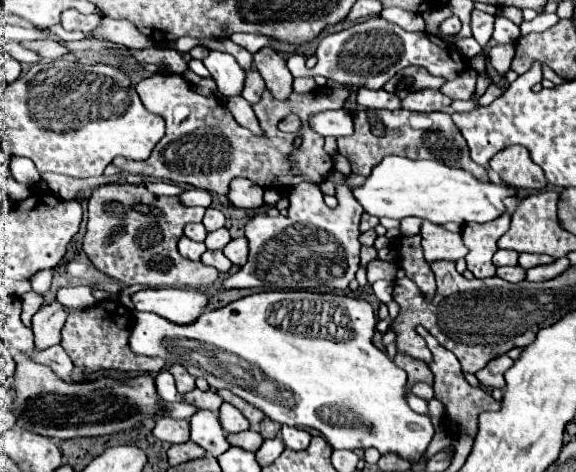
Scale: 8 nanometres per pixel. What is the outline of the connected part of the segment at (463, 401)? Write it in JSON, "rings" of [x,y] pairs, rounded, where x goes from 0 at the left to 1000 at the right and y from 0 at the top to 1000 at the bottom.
{"rings":[[[724,693],[724,706],[741,722],[748,748],[752,748],[752,765],[745,769],[752,794],[755,794],[755,811],[752,811],[752,824],[755,824],[755,841],[773,858],[773,896],[776,905],[783,909],[783,917],[811,917],[811,922],[828,922],[828,883],[839,875],[839,871],[863,871],[866,867],[866,854],[835,820],[818,820],[807,799],[804,799],[804,786],[800,786],[800,773],[793,765],[793,756],[773,739],[769,731],[759,727],[759,718],[734,693]]]}

